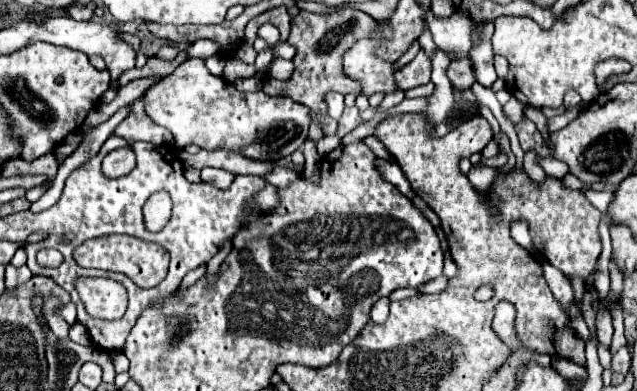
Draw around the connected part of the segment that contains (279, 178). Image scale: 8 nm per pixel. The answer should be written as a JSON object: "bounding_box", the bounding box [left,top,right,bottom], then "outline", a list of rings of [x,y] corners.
{"bounding_box":[264,165,300,187],"outline":[[[280,165],[280,167],[274,167],[272,173],[264,175],[264,179],[266,179],[268,183],[276,185],[276,187],[288,187],[288,183],[300,179],[300,175],[298,175],[294,169],[290,169],[290,167],[286,167],[286,165]]]}

